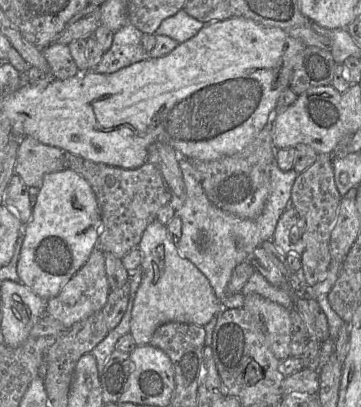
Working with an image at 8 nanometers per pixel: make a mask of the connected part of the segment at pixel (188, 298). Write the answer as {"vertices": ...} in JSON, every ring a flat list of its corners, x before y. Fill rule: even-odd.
{"vertices":[[156,219,143,232,138,248,142,260,142,280,136,292,130,334,137,346,147,345,155,330,167,322,205,326,222,311,222,304,207,278,188,259,180,256,167,227]]}

